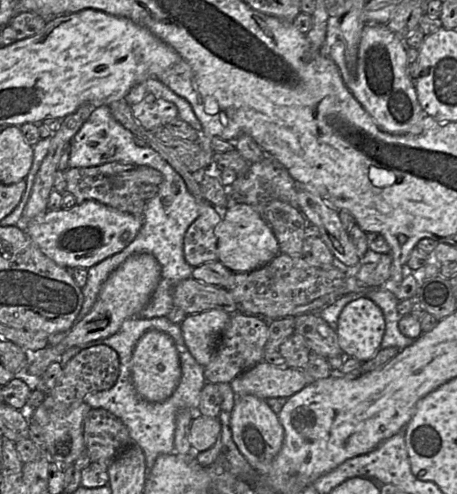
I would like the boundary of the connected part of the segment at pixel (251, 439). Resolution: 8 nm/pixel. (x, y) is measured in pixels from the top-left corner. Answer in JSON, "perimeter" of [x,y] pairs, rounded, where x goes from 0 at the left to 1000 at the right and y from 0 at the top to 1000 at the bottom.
{"perimeter":[[[519,800],[505,836],[503,862],[510,889],[543,937],[571,962],[582,962],[608,915],[615,911],[624,874],[606,838],[580,808],[558,800]]]}

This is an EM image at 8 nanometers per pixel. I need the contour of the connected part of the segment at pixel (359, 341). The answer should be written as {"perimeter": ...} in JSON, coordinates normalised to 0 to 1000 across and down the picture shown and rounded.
{"perimeter":[[[788,599],[746,630],[735,674],[757,723],[799,733],[834,706],[842,674],[838,630],[803,599]]]}

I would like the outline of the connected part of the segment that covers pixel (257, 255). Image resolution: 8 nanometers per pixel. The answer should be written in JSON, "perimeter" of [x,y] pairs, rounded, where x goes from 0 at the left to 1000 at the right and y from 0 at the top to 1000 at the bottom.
{"perimeter":[[[538,411],[501,419],[470,462],[477,526],[508,551],[547,551],[593,530],[613,500],[593,460],[567,429]]]}

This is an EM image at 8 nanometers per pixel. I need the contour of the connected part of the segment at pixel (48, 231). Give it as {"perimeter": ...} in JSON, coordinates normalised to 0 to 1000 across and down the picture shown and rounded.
{"perimeter":[[[188,405],[153,423],[103,427],[63,447],[57,474],[85,504],[140,543],[197,543],[265,510],[293,488],[313,455],[313,441],[260,427],[208,405]]]}

